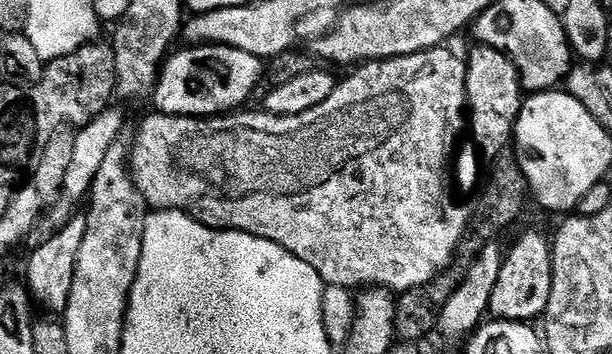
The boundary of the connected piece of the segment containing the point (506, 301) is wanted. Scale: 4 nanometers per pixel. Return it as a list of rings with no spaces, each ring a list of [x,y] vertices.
[[[537,233],[523,236],[510,249],[506,249],[501,275],[497,277],[497,286],[493,286],[490,315],[496,320],[516,322],[535,322],[542,317],[549,306],[549,294],[553,286],[553,262],[551,250],[553,244]]]

